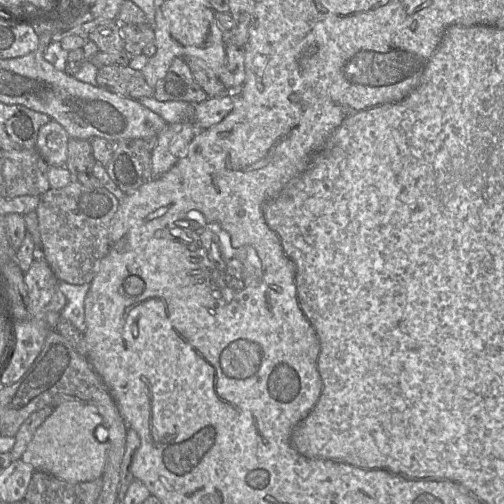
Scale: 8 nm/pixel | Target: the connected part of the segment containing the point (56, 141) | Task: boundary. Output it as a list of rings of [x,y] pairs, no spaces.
[[[51,119],[39,129],[35,149],[49,166],[65,166],[69,139],[63,126]]]

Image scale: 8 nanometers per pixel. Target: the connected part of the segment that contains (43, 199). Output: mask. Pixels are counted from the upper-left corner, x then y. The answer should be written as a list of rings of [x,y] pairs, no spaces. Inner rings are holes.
[[[75,180],[64,188],[50,188],[40,196],[35,209],[41,237],[39,255],[45,259],[59,281],[73,285],[92,281],[100,261],[109,252],[109,226],[118,207],[118,199],[105,187],[86,187]]]

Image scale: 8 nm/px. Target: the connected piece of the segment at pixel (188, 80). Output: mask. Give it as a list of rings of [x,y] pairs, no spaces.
[[[174,58],[164,78],[157,82],[153,97],[160,102],[184,101],[190,104],[199,104],[208,98],[183,58]]]

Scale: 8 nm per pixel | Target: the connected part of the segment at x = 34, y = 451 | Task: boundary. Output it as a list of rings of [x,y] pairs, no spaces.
[[[68,400],[55,406],[50,416],[37,428],[21,460],[30,464],[34,470],[49,473],[70,483],[92,481],[102,477],[109,447],[109,425],[98,409],[79,400]]]

